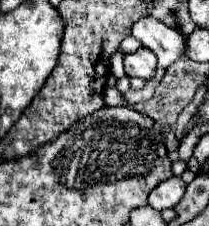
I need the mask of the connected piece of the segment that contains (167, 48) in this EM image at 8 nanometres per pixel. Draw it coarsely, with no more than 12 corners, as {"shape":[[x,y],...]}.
{"shape":[[151,17],[139,19],[133,37],[157,55],[159,83],[171,63],[187,57],[185,37]]}

